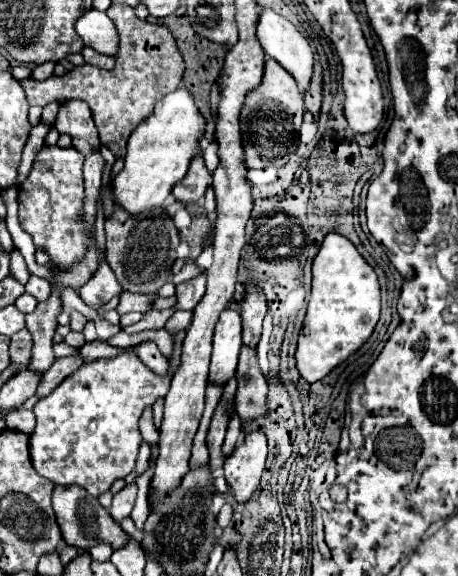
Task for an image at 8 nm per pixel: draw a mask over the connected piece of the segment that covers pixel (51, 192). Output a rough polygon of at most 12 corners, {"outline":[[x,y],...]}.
{"outline":[[43,146],[19,186],[19,222],[51,264],[87,250],[83,162]]}

